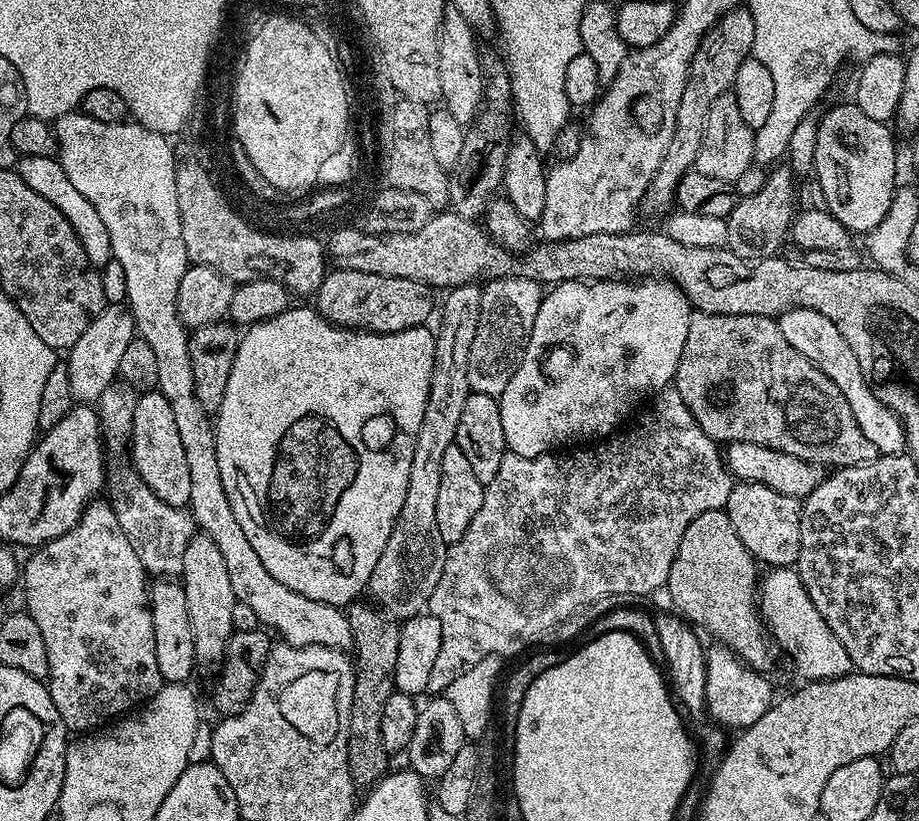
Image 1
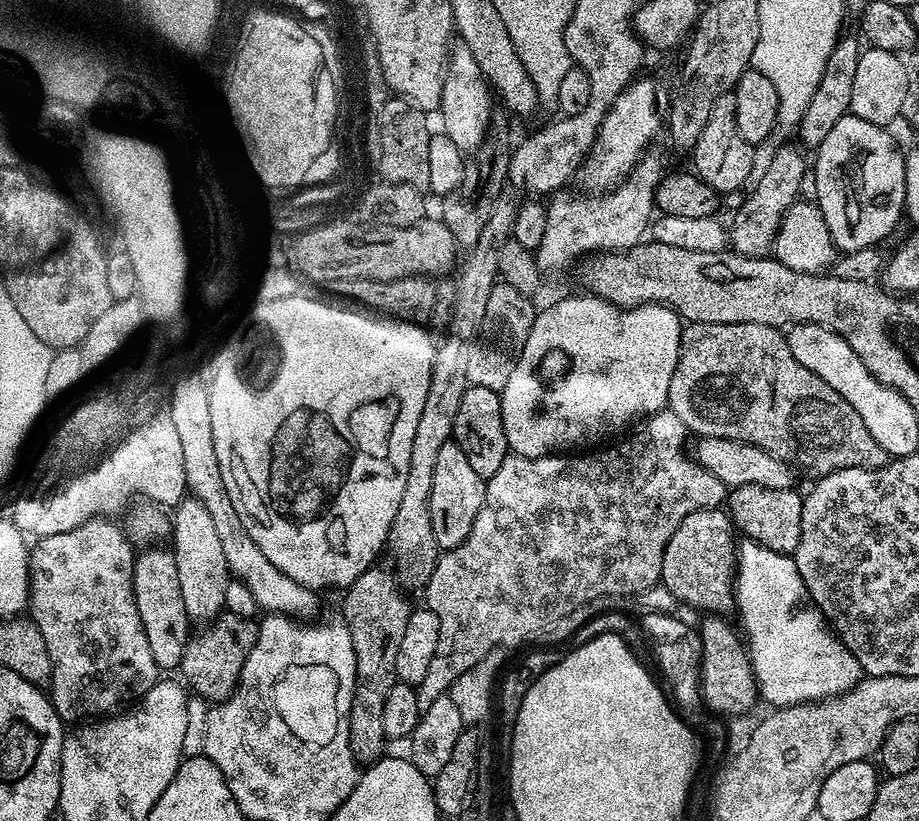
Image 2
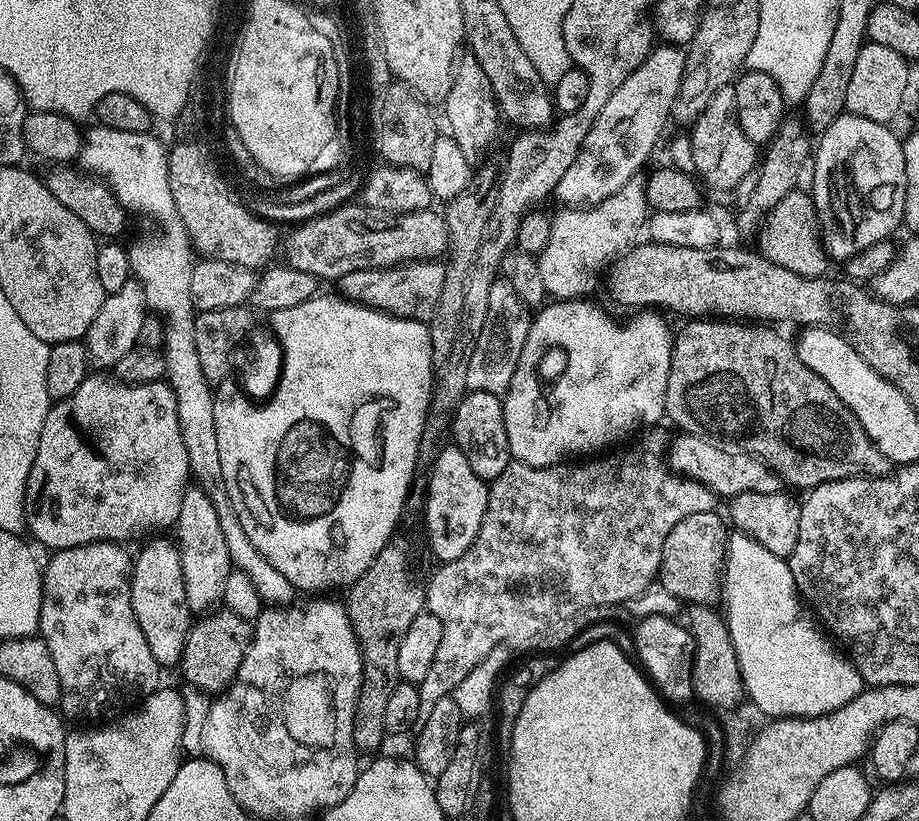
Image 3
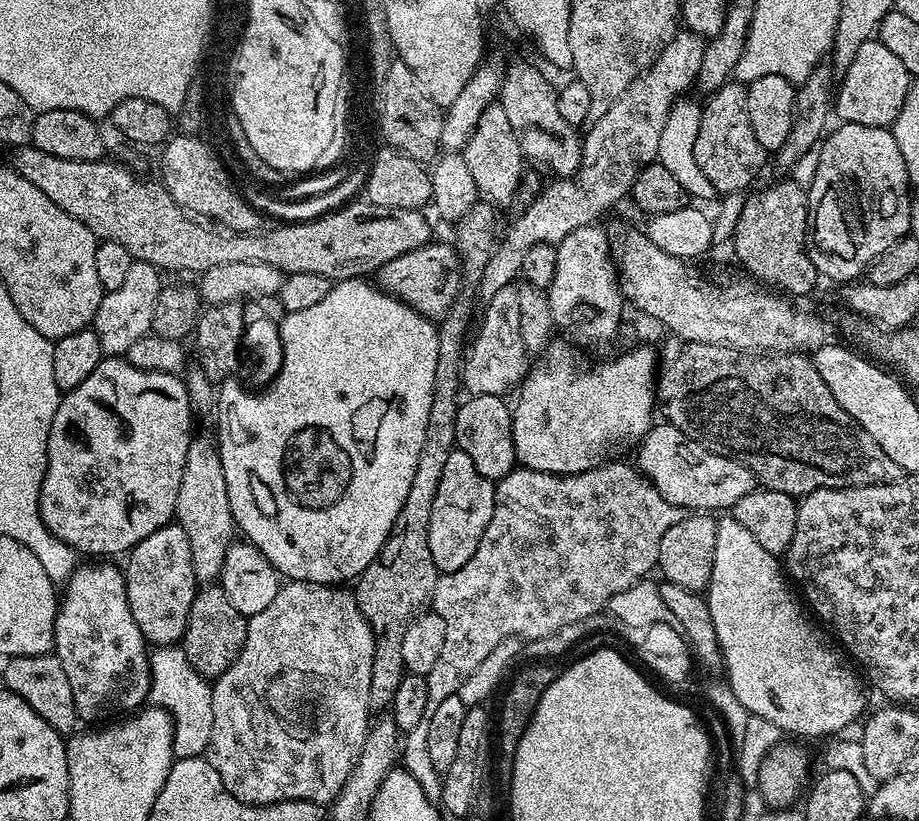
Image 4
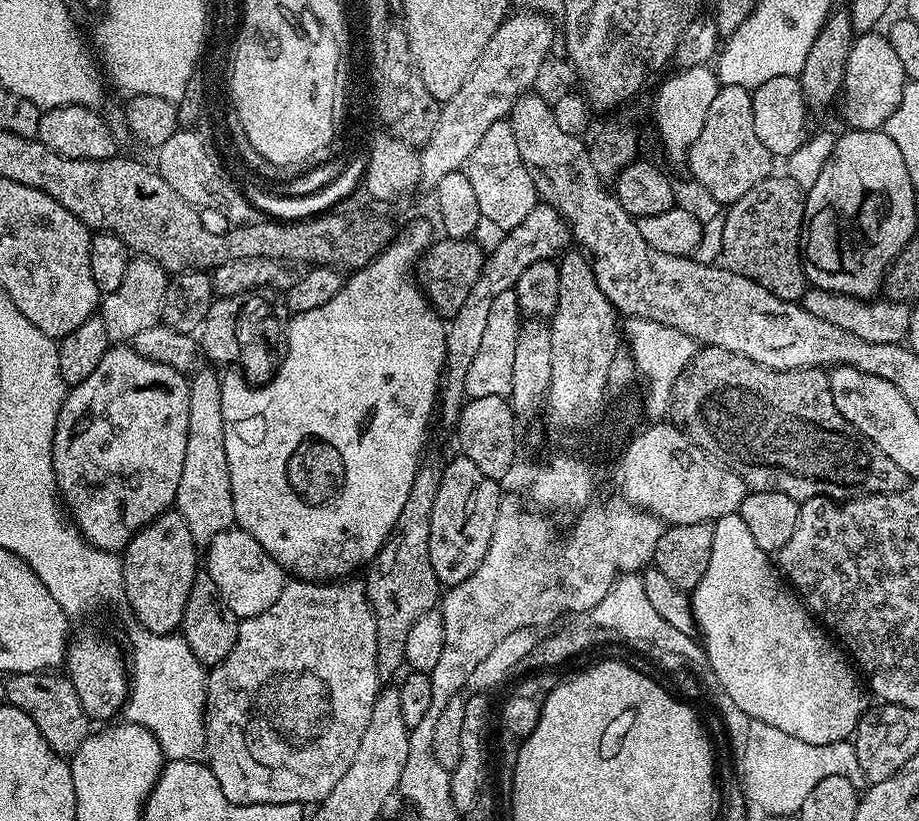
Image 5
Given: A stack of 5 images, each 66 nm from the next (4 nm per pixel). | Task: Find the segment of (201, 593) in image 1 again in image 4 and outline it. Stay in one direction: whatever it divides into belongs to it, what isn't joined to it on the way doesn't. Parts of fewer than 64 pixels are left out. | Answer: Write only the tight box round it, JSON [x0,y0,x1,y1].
[175,435,234,582]

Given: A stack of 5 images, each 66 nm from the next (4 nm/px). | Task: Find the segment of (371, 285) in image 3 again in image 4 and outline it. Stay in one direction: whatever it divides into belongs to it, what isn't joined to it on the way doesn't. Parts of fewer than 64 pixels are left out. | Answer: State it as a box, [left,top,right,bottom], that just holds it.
[374,242,462,322]

